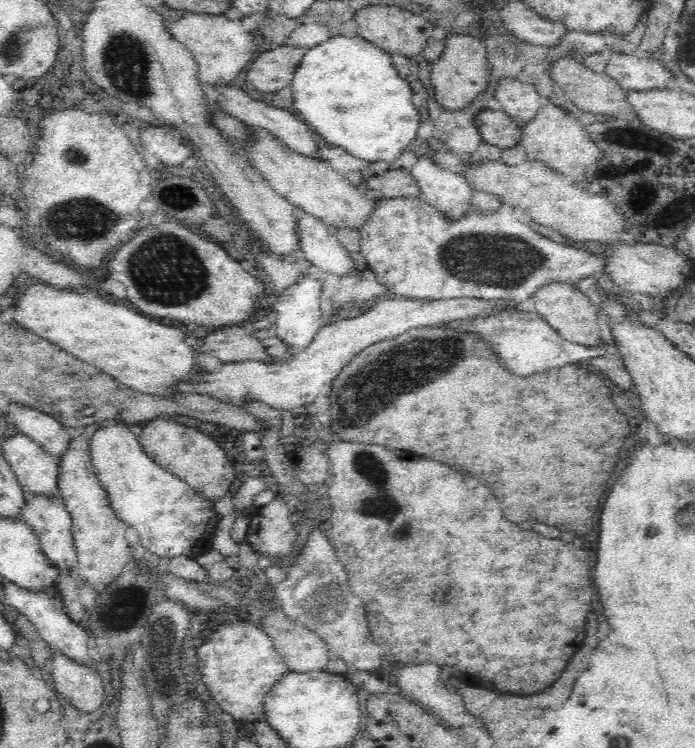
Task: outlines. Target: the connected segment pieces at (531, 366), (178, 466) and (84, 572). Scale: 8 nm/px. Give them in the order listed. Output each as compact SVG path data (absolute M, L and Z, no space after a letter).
M535 310L525 313L516 311L502 311L497 315L489 317L467 318L460 322L454 322L454 328L475 332L479 336L486 336L490 344L494 344L494 350L502 360L506 360L506 366L512 372L518 372L518 376L530 376L534 372L542 372L542 368L562 366L562 364L585 363L594 357L605 357L608 354L608 346L616 346L617 341L612 344L598 340L598 344L576 344L574 341L563 339L554 331Z
M155 417L144 425L138 437L141 447L152 460L157 461L168 472L185 480L186 484L201 496L208 497L215 503L229 492L234 482L235 471L228 461L226 450L220 447L216 439L206 434L206 431Z
M74 437L68 447L67 453L61 458L59 464L58 488L66 510L70 513L73 522L73 541L79 560L78 578L82 578L92 586L96 593L101 593L112 584L122 573L133 566L132 545L126 539L127 526L118 518L107 498L106 489L96 476L94 465L90 456L91 440L86 437Z

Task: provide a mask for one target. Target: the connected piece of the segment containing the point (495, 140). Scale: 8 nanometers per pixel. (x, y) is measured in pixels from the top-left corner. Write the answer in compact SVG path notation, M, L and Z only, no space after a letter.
M479 109L474 116L474 125L478 127L484 143L501 149L518 145L520 122L506 111Z

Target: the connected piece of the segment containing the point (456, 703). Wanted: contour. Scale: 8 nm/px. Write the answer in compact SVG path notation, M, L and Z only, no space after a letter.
M399 664L401 675L397 678L397 688L400 693L403 693L409 700L417 702L424 708L427 708L428 712L434 715L443 723L456 728L460 731L462 726L474 726L474 728L486 729L487 726L483 723L483 720L475 714L470 714L465 707L463 696L459 691L454 690L452 686L444 684L444 681L440 680L440 668L436 664L422 664L422 666L412 666L412 664Z

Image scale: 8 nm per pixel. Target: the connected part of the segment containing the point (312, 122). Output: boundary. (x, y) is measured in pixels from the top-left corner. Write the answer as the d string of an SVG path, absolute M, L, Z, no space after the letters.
M333 33L328 40L310 48L299 61L290 88L294 108L302 114L302 120L310 126L320 142L344 148L356 158L369 163L380 160L390 163L416 138L420 112L412 104L412 87L399 75L390 53L360 35L350 38Z

